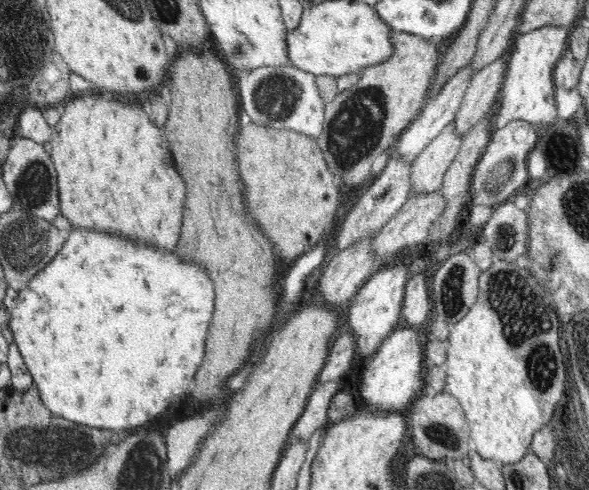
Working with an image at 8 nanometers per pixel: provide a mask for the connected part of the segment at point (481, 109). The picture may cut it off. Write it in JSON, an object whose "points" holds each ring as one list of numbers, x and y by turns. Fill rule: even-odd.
{"points":[[510,46,497,60,474,74,460,110,453,120,457,135,465,136,497,102,506,76,505,66,509,60,509,49]]}

